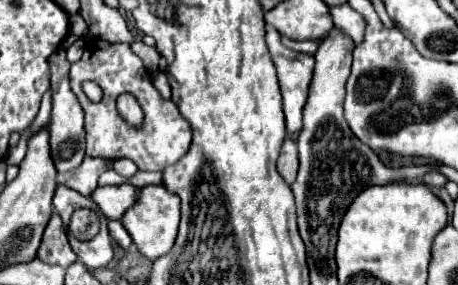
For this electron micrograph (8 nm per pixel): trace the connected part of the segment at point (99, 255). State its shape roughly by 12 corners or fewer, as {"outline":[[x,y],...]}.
{"outline":[[106,217],[100,219],[100,233],[90,241],[70,235],[70,245],[88,269],[112,261],[114,249]]}

